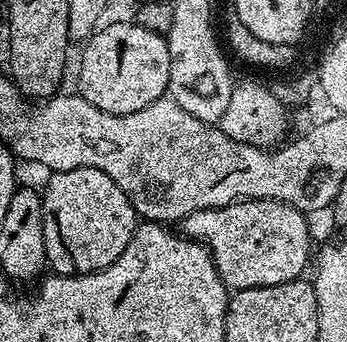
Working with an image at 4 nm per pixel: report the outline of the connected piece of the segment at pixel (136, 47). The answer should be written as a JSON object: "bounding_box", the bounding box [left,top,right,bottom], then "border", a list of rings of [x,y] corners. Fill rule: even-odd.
{"bounding_box":[78,21,170,115],"border":[[[134,21],[107,23],[93,31],[83,44],[78,94],[90,101],[90,105],[115,115],[146,109],[146,105],[165,98],[170,77],[167,38],[150,33],[150,29],[142,29],[142,25]]]}

